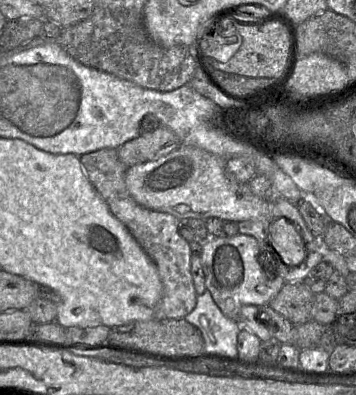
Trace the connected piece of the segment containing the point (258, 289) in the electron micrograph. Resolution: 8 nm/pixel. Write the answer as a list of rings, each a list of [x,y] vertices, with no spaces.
[[[238,233],[233,237],[210,237],[205,240],[201,263],[206,288],[222,313],[234,321],[238,320],[242,306],[260,308],[268,305],[285,284],[284,277],[278,273],[279,269],[260,265],[259,255],[259,244],[249,235]]]

